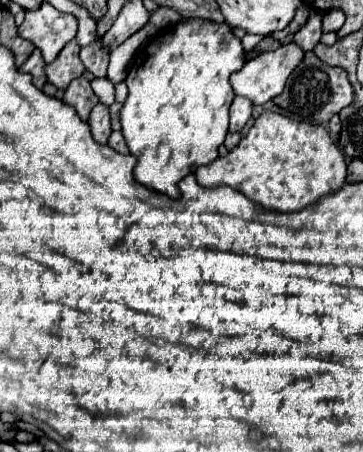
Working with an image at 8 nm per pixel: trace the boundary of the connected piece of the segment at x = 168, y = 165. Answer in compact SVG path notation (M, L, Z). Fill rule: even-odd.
M182 19L164 29L160 41L152 41L138 61L128 71L128 99L120 111L122 135L130 153L138 159L134 177L138 183L166 193L168 197L180 197L178 181L194 173L200 165L208 165L218 157L218 147L228 133L228 113L234 99L230 87L230 75L246 63L246 51L240 39L226 23L214 23L206 19Z

